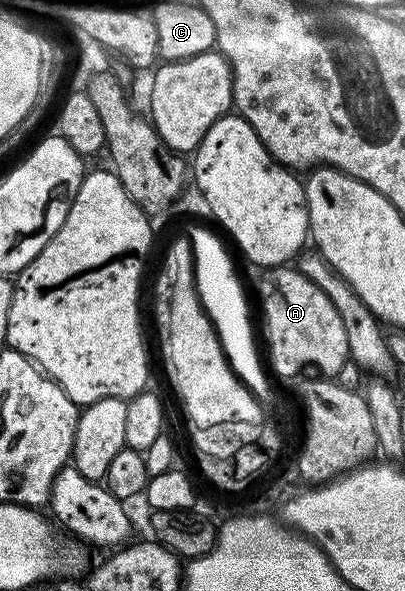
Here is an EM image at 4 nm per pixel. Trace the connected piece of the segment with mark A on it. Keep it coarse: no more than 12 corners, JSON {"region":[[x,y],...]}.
{"region":[[297,269],[261,287],[267,363],[336,377],[350,358],[336,305]]}

